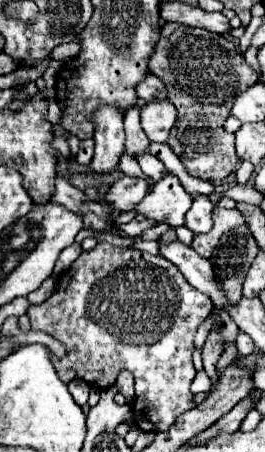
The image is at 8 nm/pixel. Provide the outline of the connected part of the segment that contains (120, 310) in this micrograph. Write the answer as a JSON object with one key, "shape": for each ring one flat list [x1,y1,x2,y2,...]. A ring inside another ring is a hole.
{"shape":[[99,242,91,252,83,252,61,278,53,296,39,306,31,306,27,316,31,330,47,332,65,346,67,354,63,358,51,356,53,368,63,382,79,378,95,388,107,388,113,386,117,374,127,368,135,376,133,419,138,428,147,432,166,431,179,414,195,408,189,390,195,378,191,352,197,326,213,310,209,296,187,284,177,268,147,268,147,252,113,246,109,242],[91,316,101,316,101,322,93,322]]}

